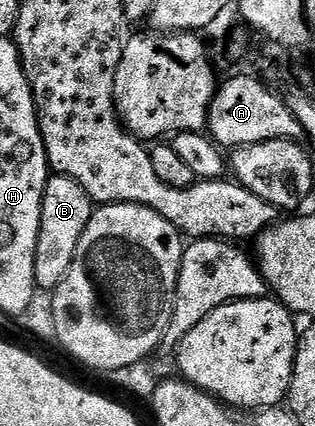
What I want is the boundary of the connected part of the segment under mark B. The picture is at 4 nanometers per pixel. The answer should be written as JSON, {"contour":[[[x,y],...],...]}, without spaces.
{"contour":[[[61,174],[49,177],[42,196],[42,220],[34,256],[34,276],[41,291],[54,291],[66,280],[66,272],[70,272],[70,264],[74,264],[74,252],[78,252],[78,240],[82,240],[82,232],[86,232],[86,224],[90,224],[93,209],[93,200],[82,184]]]}

